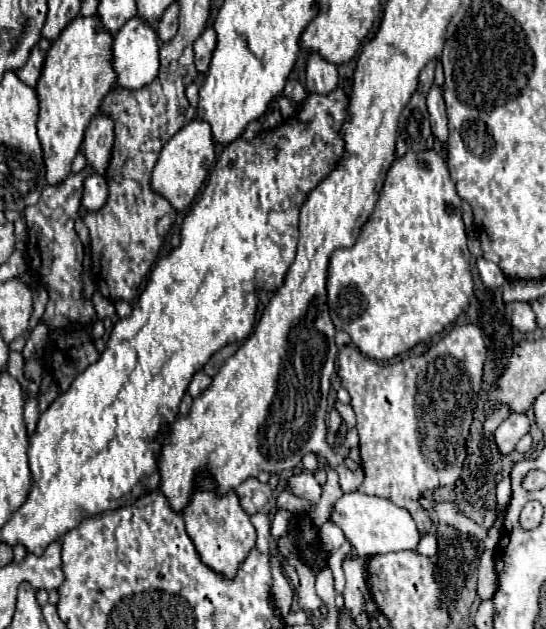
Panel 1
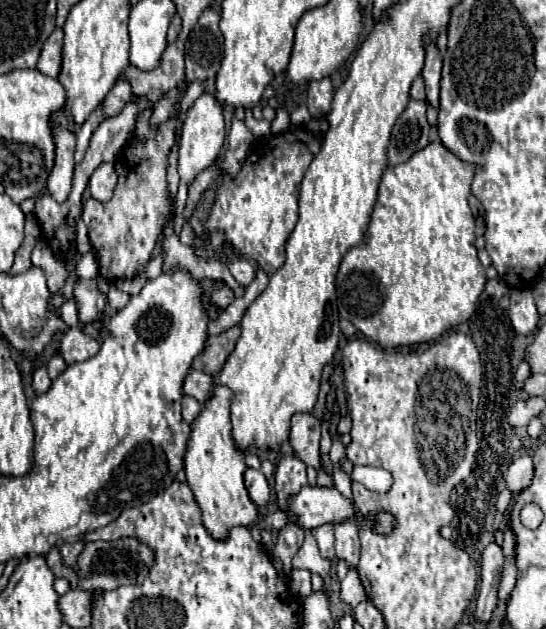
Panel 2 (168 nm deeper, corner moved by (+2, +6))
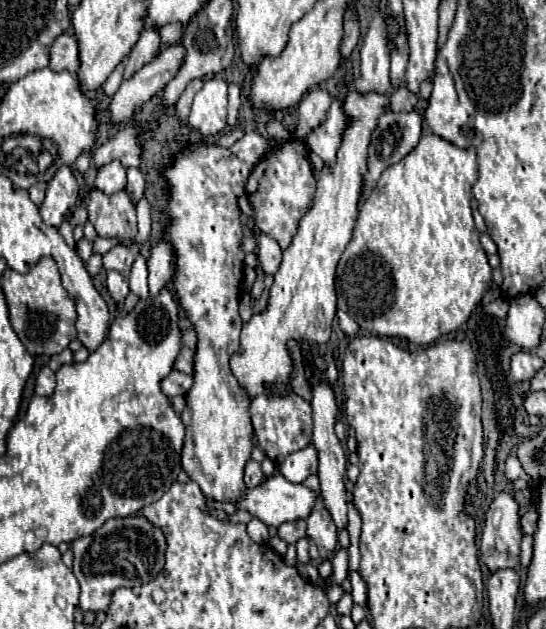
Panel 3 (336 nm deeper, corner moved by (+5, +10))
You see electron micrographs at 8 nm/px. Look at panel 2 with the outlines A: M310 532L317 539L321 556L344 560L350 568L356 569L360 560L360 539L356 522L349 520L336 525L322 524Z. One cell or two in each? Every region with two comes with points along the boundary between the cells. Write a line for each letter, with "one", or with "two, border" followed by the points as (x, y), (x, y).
A: two, border (334, 525), (334, 555), (336, 559)

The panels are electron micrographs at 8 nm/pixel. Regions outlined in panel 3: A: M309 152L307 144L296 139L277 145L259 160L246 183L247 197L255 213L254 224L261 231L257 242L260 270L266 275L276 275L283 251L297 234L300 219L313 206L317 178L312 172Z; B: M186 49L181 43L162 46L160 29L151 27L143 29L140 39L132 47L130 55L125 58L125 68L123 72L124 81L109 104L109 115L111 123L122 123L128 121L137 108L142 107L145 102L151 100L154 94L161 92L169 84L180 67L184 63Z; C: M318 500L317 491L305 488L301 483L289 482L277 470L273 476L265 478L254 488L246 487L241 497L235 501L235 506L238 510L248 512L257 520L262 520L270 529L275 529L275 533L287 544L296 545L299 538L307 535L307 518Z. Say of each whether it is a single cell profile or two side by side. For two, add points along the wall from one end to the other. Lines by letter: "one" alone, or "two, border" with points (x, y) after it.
A: two, border (261, 232), (267, 233), (279, 245), (282, 251)
B: two, border (162, 46), (150, 62), (125, 79)
C: two, border (306, 519), (284, 521), (274, 528)

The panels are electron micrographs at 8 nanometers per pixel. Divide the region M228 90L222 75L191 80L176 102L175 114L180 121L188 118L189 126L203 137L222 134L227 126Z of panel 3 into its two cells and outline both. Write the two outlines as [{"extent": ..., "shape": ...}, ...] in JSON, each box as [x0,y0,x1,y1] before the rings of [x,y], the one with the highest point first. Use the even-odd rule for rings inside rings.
[{"extent":[189,76,228,137],"shape":[[[224,76],[209,77],[194,97],[189,126],[203,137],[222,134],[227,126],[228,84]]]},{"extent":[175,78,203,121],"shape":[[[197,78],[191,80],[191,82],[186,86],[184,92],[178,98],[175,108],[176,115],[180,121],[184,121],[189,117],[190,109],[195,95],[203,88],[203,79]]]}]

